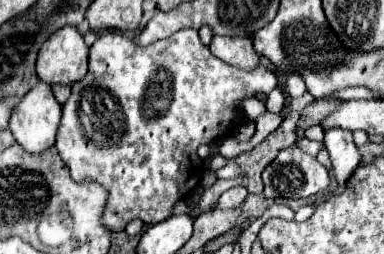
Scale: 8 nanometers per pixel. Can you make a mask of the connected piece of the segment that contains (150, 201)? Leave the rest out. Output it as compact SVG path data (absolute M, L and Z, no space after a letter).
M182 28L150 46L138 46L118 32L106 32L100 34L90 48L88 74L72 84L72 94L62 106L56 148L74 180L92 178L108 188L110 194L102 220L112 232L124 230L134 218L156 224L170 216L174 202L182 200L200 184L204 164L196 148L200 144L218 142L230 134L236 118L244 114L242 102L258 94L270 94L276 86L278 78L264 62L252 70L230 66L200 42L198 30L194 28Z

